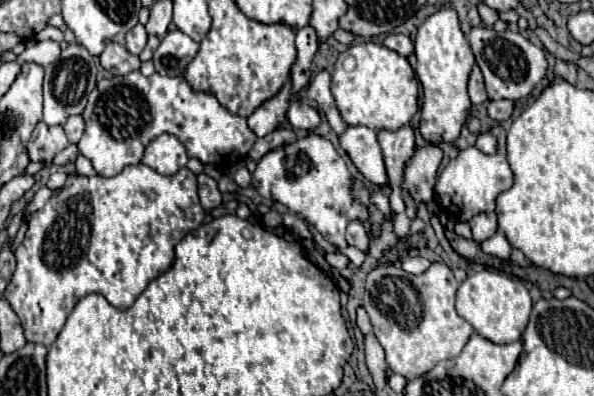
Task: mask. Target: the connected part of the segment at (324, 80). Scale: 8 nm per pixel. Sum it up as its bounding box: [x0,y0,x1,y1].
[308,69,346,135]

